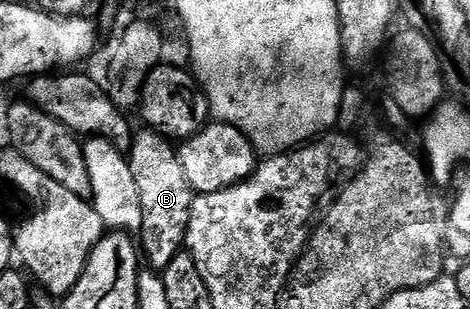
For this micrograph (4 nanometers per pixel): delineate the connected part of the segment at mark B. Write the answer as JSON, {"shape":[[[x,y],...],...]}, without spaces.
{"shape":[[[137,130],[126,158],[130,165],[130,173],[134,173],[134,181],[138,185],[142,201],[142,238],[144,238],[144,243],[142,239],[142,255],[147,266],[160,273],[166,265],[170,265],[170,261],[174,261],[176,255],[185,250],[194,192],[186,181],[186,173],[182,173],[182,161],[173,140],[164,138],[157,131]]]}

